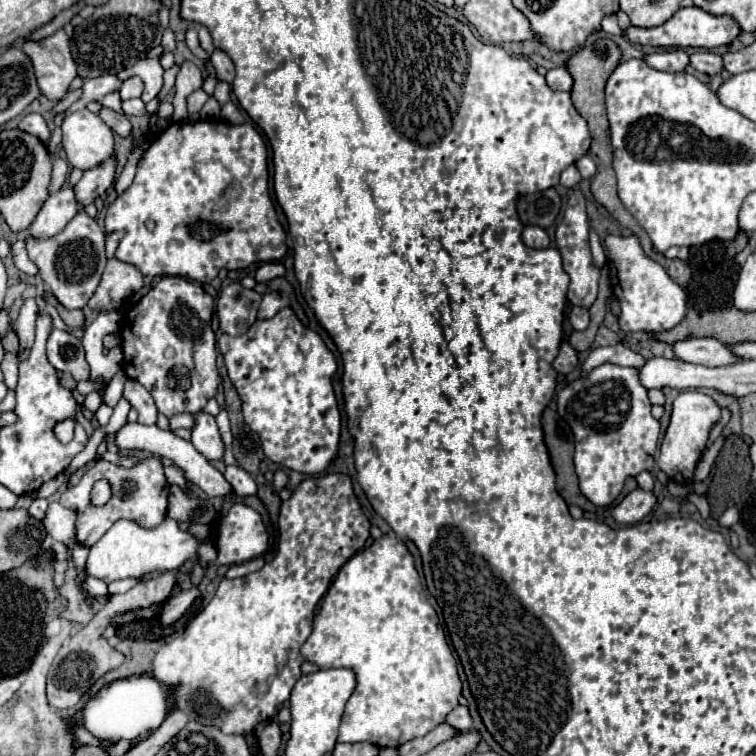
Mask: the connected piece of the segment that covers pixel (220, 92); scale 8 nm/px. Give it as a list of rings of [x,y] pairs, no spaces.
[[[219,81],[219,83],[217,83],[217,87],[215,87],[213,97],[219,101],[219,105],[225,105],[225,103],[229,101],[229,93],[231,93],[231,85],[229,85],[229,83]]]

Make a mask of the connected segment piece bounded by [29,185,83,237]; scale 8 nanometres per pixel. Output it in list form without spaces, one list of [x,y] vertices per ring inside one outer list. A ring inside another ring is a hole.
[[[65,185],[57,193],[47,197],[47,201],[41,207],[37,219],[31,223],[29,233],[33,237],[57,235],[81,211],[81,207],[83,205],[75,199],[73,187]]]

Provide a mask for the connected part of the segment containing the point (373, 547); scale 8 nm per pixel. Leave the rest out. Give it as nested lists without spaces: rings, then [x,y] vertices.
[[[383,535],[375,539],[339,569],[313,619],[313,633],[301,645],[301,655],[319,669],[345,667],[355,671],[357,685],[345,705],[337,737],[339,743],[367,741],[377,747],[401,747],[405,741],[423,737],[435,729],[445,721],[445,715],[459,705],[461,681],[455,657],[439,627],[437,613],[423,593],[413,555],[397,537]]]

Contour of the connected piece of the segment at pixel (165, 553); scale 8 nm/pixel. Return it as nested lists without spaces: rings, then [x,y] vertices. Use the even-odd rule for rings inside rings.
[[[165,517],[157,527],[145,529],[137,525],[135,521],[119,519],[115,525],[89,549],[89,559],[85,571],[107,585],[117,579],[127,579],[127,577],[147,577],[153,573],[163,573],[163,571],[173,571],[181,567],[181,563],[193,559],[197,555],[197,545],[199,541],[191,535],[179,529],[177,521]]]

